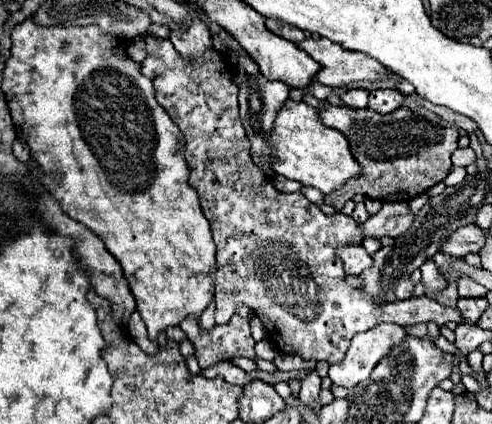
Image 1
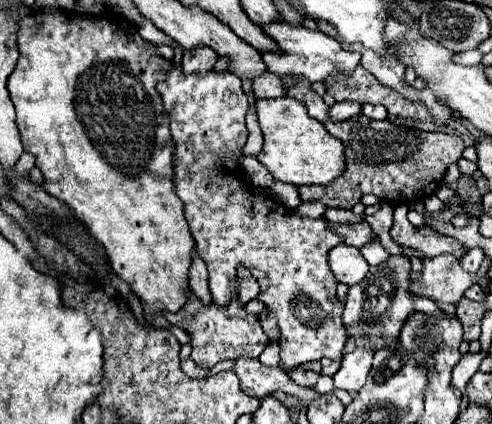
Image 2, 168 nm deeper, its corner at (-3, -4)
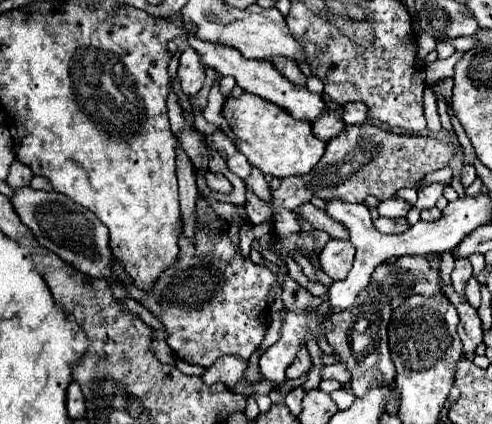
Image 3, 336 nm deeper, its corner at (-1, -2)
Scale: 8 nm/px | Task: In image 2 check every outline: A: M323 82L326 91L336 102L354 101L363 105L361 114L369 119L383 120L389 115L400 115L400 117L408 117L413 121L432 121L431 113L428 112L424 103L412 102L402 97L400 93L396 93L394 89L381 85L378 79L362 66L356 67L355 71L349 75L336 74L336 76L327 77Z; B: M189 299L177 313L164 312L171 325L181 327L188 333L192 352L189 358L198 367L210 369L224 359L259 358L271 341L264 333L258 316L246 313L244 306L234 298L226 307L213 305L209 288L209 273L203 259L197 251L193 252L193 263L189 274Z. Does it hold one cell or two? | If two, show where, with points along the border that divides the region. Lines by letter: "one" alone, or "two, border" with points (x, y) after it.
A: two, border (363, 106), (366, 103), (380, 104), (389, 114)
B: two, border (191, 290), (203, 304), (212, 304)

